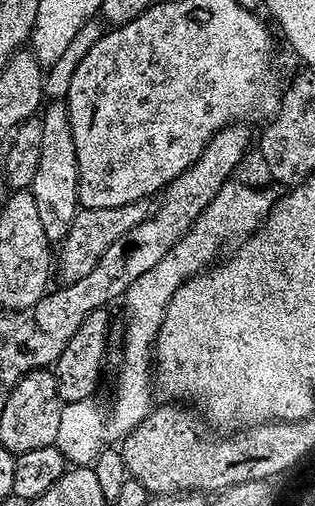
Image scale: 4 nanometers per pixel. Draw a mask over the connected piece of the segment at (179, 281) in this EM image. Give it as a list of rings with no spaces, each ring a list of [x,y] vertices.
[[[228,181],[227,185],[221,188],[221,192],[217,192],[213,204],[205,208],[205,212],[199,217],[197,224],[193,224],[181,244],[177,244],[177,248],[173,248],[173,252],[169,252],[169,256],[165,256],[165,260],[161,260],[161,264],[157,264],[153,272],[145,272],[145,276],[141,276],[141,280],[137,280],[137,284],[129,288],[125,299],[127,326],[125,325],[121,351],[123,367],[119,370],[119,387],[115,390],[111,415],[107,418],[105,411],[91,410],[91,402],[66,404],[61,412],[61,429],[57,431],[55,445],[67,457],[72,467],[94,467],[95,461],[106,450],[121,444],[150,416],[153,409],[151,386],[153,390],[155,343],[159,341],[161,324],[165,320],[165,312],[173,296],[177,296],[179,289],[187,282],[212,269],[228,253],[227,246],[242,246],[248,238],[258,234],[266,226],[268,216],[275,209],[276,195],[235,181]]]

